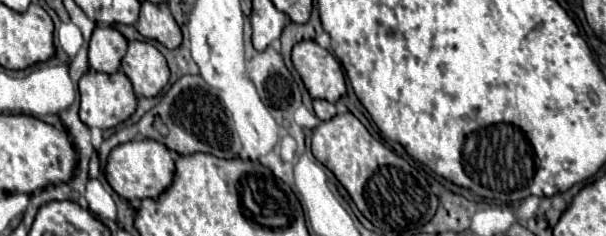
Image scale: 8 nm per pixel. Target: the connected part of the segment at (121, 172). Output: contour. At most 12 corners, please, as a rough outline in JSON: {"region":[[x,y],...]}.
{"region":[[153,139],[117,145],[107,183],[129,203],[159,197],[175,161]]}

